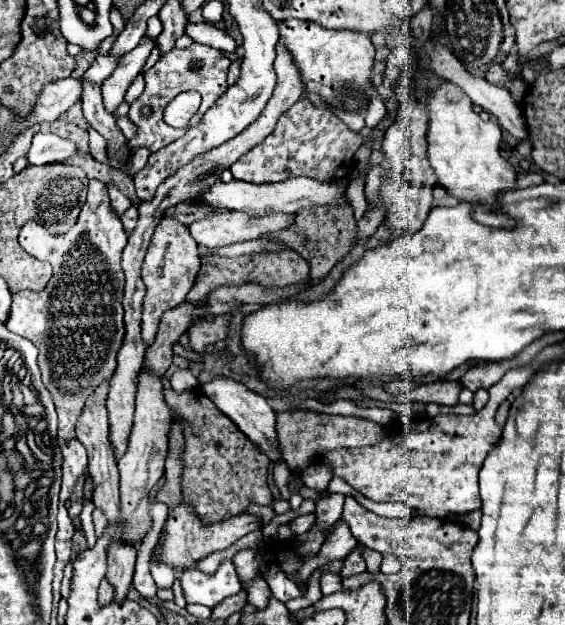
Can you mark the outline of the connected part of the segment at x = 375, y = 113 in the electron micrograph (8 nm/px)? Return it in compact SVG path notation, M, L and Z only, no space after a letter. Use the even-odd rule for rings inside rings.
M369 88L367 94L369 94L369 108L367 108L367 114L365 114L365 124L369 128L375 128L383 120L383 116L385 116L387 110L385 110L383 98L377 94L375 88Z

